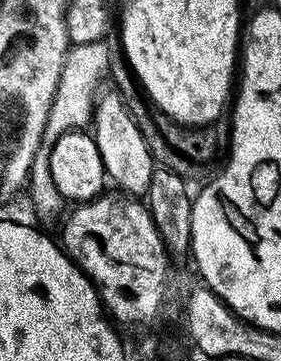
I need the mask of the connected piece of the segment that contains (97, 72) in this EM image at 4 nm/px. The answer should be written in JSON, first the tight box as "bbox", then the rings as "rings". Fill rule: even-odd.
{"bbox":[27,40,111,217],"rings":[[[106,40],[73,45],[65,54],[64,65],[60,71],[60,78],[57,80],[56,93],[52,99],[51,111],[48,113],[47,127],[44,128],[43,139],[35,153],[27,182],[27,194],[29,193],[30,199],[33,200],[34,211],[41,217],[49,217],[52,213],[62,212],[63,198],[59,187],[55,187],[55,179],[51,179],[51,147],[58,141],[59,135],[69,133],[73,129],[82,130],[90,124],[96,94],[95,84],[102,79],[104,73],[106,76],[111,67],[108,45]]]}

